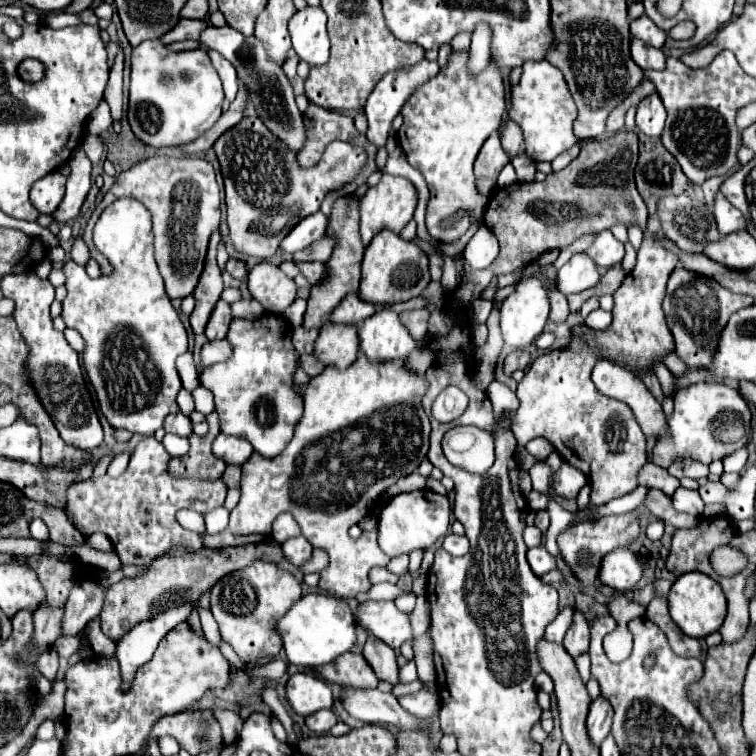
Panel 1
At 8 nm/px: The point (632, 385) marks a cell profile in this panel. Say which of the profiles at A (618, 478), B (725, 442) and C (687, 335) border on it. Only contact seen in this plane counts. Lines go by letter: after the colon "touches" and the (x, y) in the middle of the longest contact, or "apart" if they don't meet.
A: touches (615, 398)
B: touches (667, 428)
C: apart

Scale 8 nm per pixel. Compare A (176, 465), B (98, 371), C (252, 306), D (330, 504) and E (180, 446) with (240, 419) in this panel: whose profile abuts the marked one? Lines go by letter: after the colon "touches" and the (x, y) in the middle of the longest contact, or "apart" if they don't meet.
A: touches (218, 418)
B: touches (177, 369)
C: touches (249, 319)
D: touches (293, 429)
E: apart

